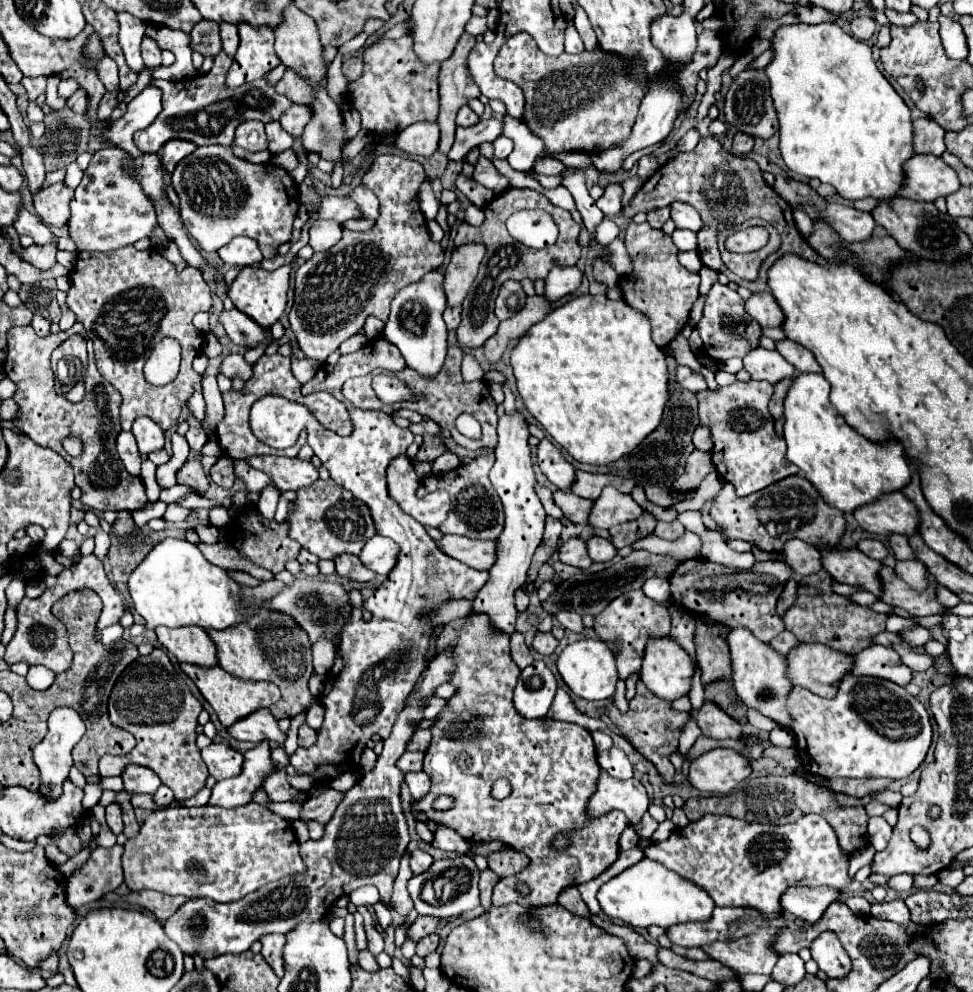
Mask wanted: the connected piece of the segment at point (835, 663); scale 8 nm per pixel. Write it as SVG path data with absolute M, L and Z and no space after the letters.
M799 643L787 653L787 675L793 685L811 689L815 695L833 697L845 673L853 667L853 657L829 649L827 645Z

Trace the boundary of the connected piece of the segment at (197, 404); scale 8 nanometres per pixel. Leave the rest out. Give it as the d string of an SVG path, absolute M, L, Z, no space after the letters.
M195 391L195 393L191 395L191 399L187 401L187 405L189 405L193 417L197 417L199 421L203 421L203 417L205 417L205 401L203 401L203 393L201 393L201 391Z

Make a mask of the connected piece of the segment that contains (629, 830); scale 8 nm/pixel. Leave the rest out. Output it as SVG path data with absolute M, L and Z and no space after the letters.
M633 826L627 827L620 839L619 839L619 848L621 851L626 851L637 846L639 841L639 836L635 833Z

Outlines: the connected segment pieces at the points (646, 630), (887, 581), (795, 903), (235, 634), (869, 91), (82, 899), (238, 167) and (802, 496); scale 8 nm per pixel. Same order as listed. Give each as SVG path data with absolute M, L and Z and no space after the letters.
M641 589L639 591L629 591L625 593L625 597L617 597L617 601L611 601L597 617L595 617L595 625L593 631L599 635L601 641L609 643L615 647L615 663L617 663L617 671L621 679L627 679L631 673L641 669L641 661L643 661L643 649L645 649L645 641L651 635L667 635L671 627L669 621L669 611L667 607L663 607L661 603L649 599Z
M887 565L881 567L879 571L879 579L881 579L881 601L901 607L905 611L909 611L915 617L925 617L925 615L937 615L943 613L945 607L937 603L935 599L935 583L931 583L931 587L923 593L917 593L913 589L909 589L909 585L905 581L901 581L895 571Z
M789 887L781 895L781 907L783 911L789 911L791 915L805 919L805 921L817 921L829 903L839 899L837 889L809 889L809 887Z
M257 609L253 617L245 617L245 621L233 629L209 629L207 633L217 647L217 659L225 671L241 679L273 681L281 689L283 699L271 705L275 719L291 719L303 711L303 703L305 709L313 703L313 695L307 687L307 681L313 675L311 641L301 625L293 621L293 617L285 617L285 613L273 613L273 609Z
M795 23L779 27L771 37L771 63L765 67L769 93L779 119L781 157L785 165L803 177L829 183L845 199L873 195L891 199L903 183L903 163L913 155L911 111L877 69L871 47L845 33L837 23Z
M115 845L109 851L95 847L81 873L67 879L67 903L73 909L79 909L97 901L103 893L115 891L123 883L121 855L121 845Z
M209 145L183 157L171 177L173 189L181 199L181 221L203 251L217 251L233 237L245 235L257 241L263 259L273 259L279 247L289 243L301 201L299 185L283 167L251 163L235 157L231 147Z
M801 475L785 477L777 485L769 485L753 495L737 497L733 485L725 483L711 507L711 519L723 529L727 539L743 539L763 551L781 551L787 539L799 537L807 543L837 545L845 531L845 519L839 509L833 509Z

